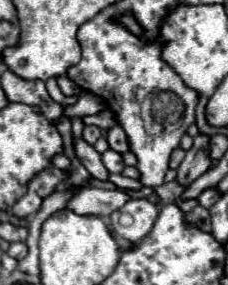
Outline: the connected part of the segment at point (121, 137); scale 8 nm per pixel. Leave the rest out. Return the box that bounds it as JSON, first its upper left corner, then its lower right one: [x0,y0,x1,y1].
[106,125,128,153]

